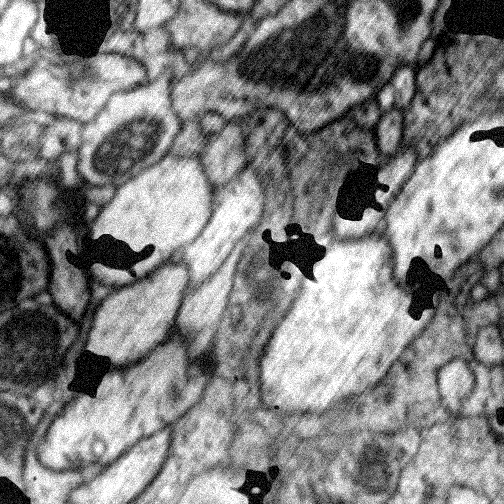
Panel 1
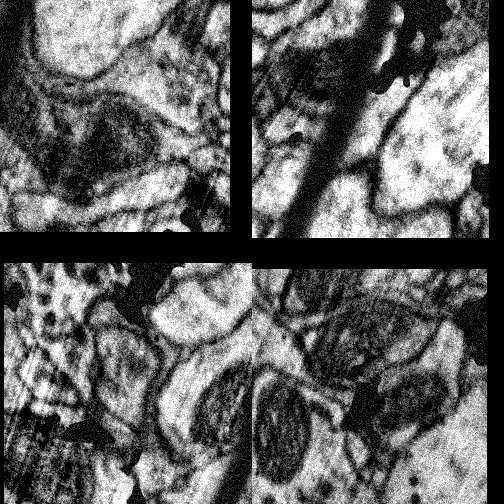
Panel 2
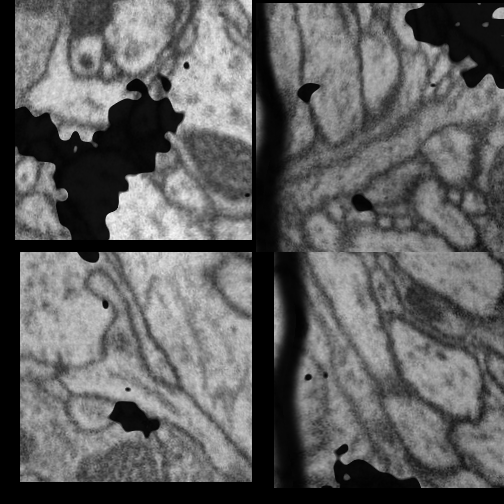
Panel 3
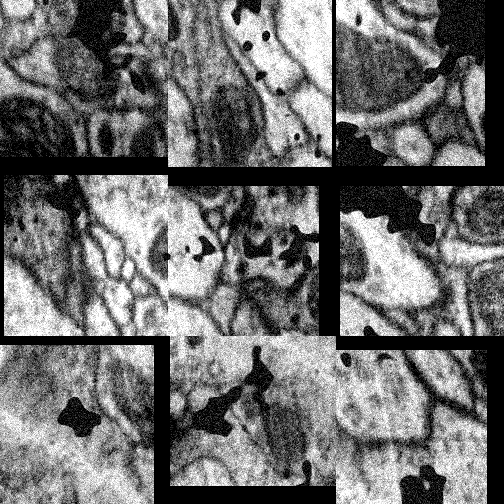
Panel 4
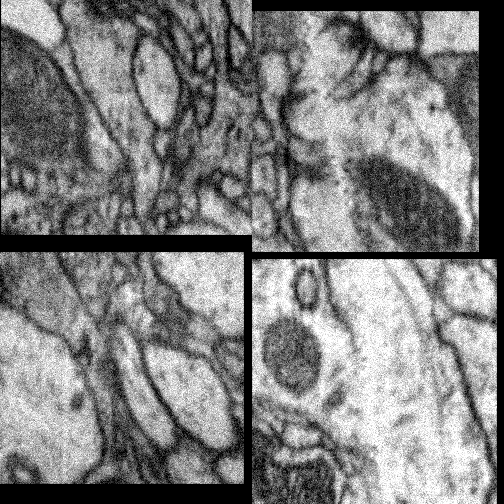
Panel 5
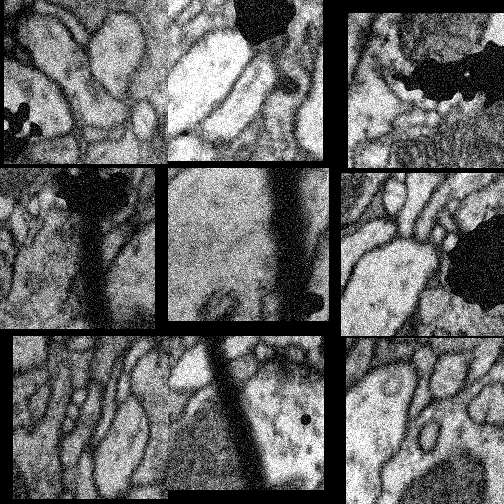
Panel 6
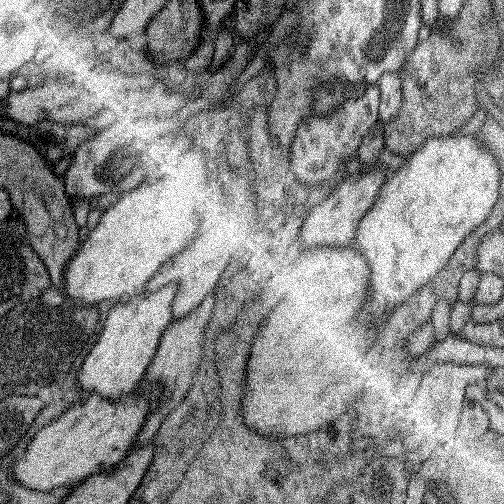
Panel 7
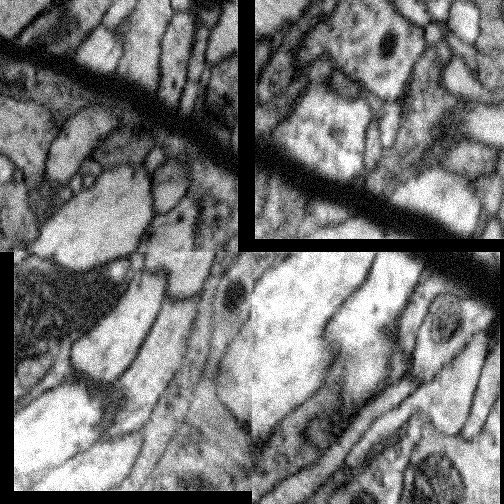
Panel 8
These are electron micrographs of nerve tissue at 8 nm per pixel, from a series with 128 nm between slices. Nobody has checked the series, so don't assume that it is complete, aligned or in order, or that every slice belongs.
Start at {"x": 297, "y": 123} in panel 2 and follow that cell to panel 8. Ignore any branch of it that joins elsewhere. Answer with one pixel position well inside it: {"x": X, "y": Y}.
{"x": 171, "y": 183}

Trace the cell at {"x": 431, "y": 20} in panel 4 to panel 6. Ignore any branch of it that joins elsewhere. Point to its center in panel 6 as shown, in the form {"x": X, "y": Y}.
{"x": 162, "y": 381}

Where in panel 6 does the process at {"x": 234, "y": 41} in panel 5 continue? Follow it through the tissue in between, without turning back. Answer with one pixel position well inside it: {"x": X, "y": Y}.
{"x": 40, "y": 401}

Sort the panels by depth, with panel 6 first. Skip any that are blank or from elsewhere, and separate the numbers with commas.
6, 5, 3, 8, 7, 1, 4, 2

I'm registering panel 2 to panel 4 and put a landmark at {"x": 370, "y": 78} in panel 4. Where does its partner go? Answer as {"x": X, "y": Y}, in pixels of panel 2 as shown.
{"x": 316, "y": 73}

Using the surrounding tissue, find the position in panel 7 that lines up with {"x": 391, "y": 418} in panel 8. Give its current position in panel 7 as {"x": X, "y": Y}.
{"x": 394, "y": 446}

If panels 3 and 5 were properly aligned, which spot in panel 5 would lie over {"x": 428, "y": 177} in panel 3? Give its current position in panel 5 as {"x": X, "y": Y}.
{"x": 199, "y": 164}

